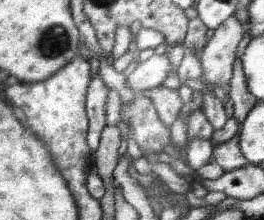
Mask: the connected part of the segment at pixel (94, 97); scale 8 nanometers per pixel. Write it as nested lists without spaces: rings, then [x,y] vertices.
[[[100,75],[94,77],[90,82],[87,109],[89,111],[90,128],[89,128],[89,146],[94,151],[99,147],[99,140],[103,128],[107,125],[105,107],[107,96],[110,89],[100,79]]]

